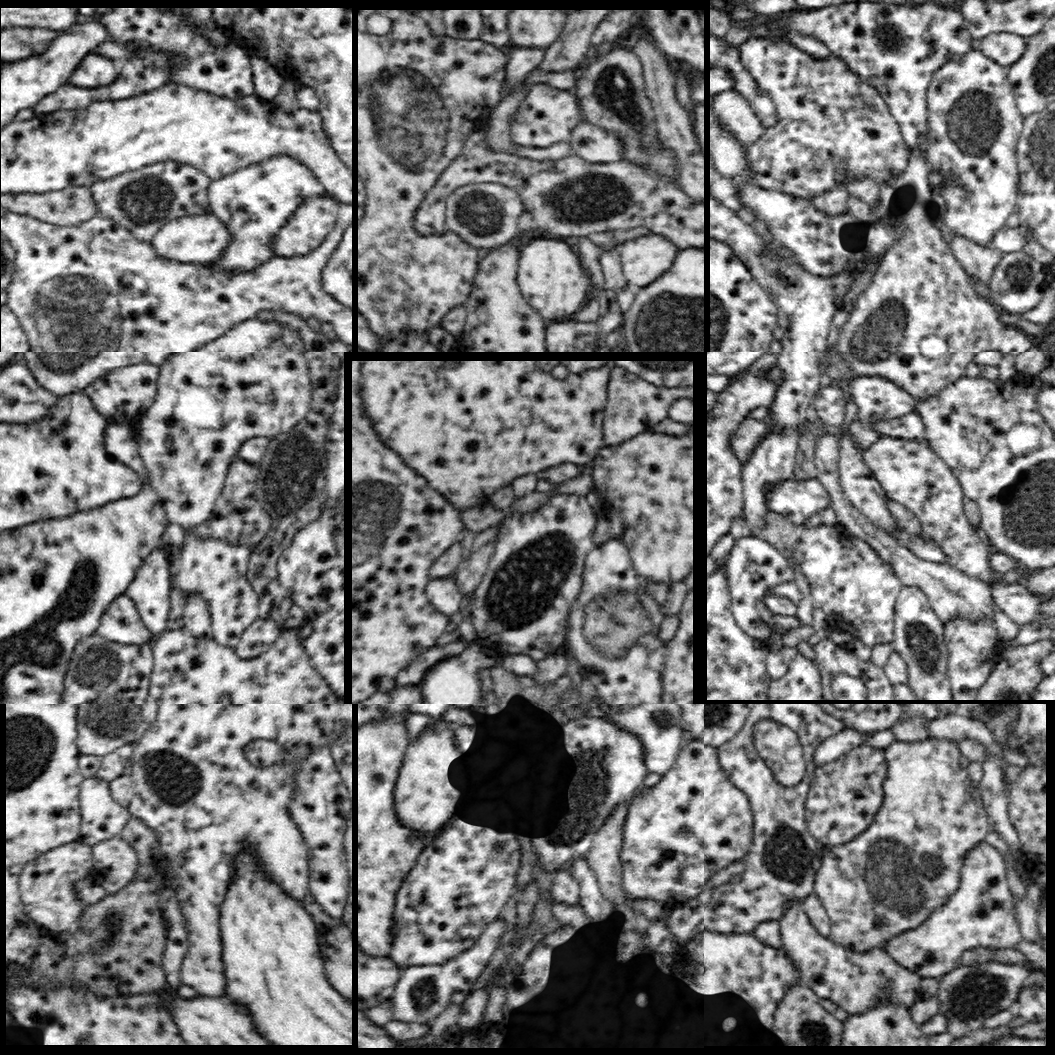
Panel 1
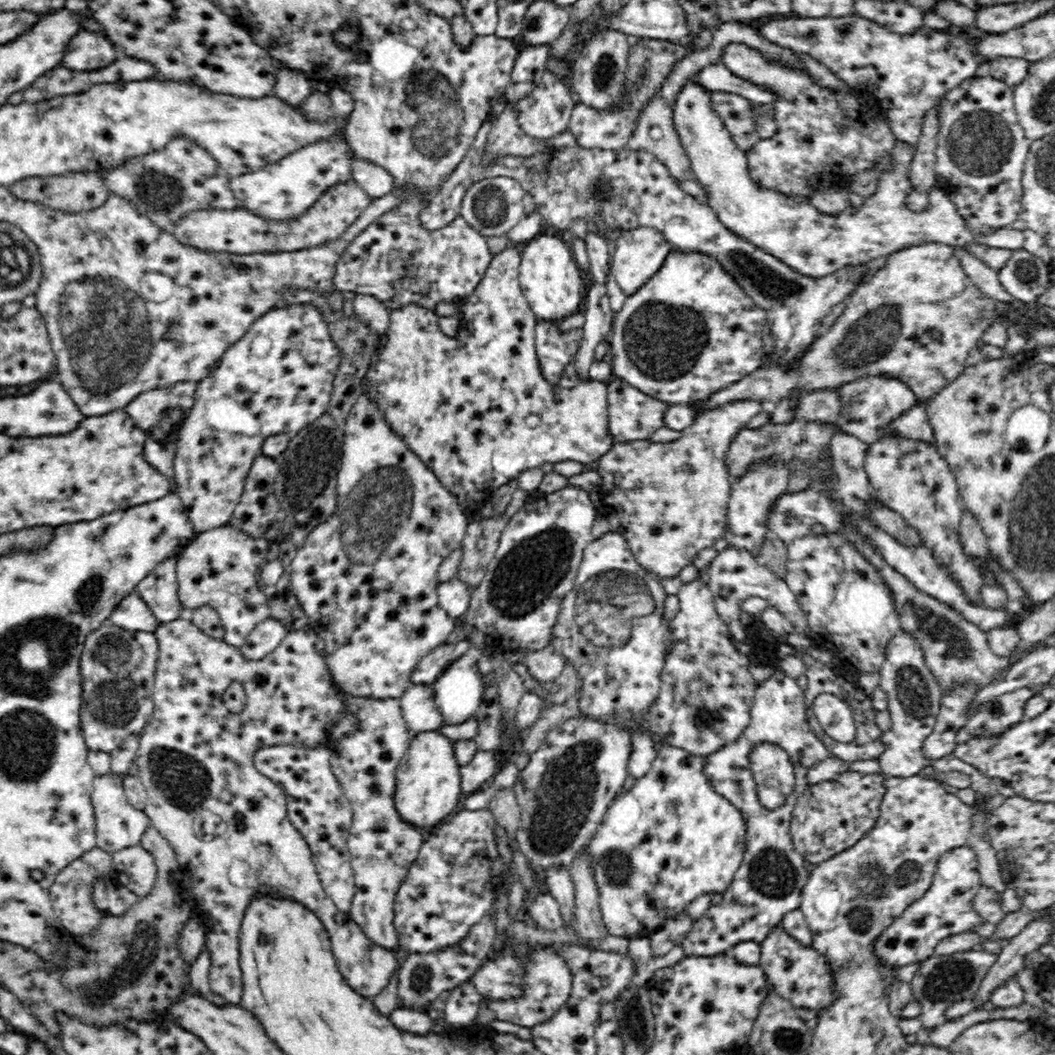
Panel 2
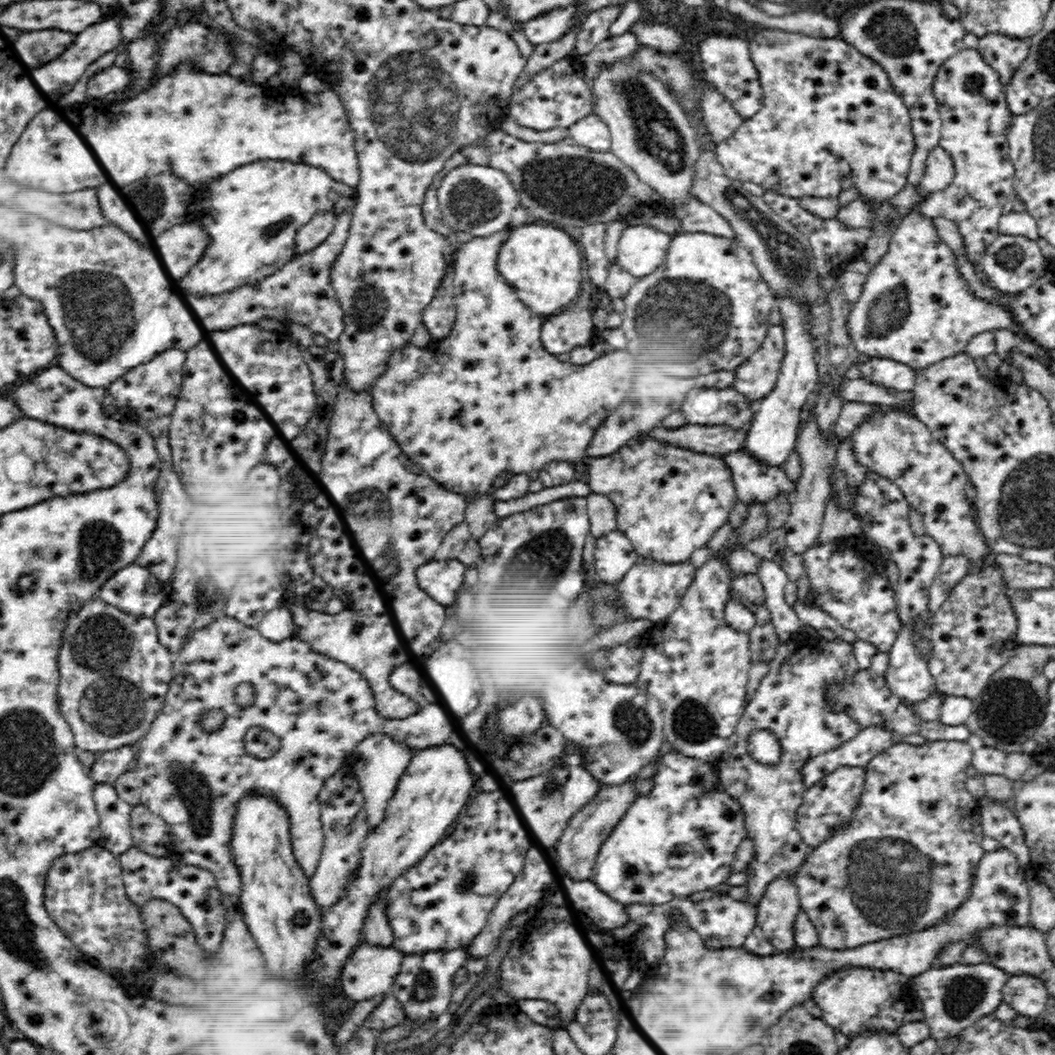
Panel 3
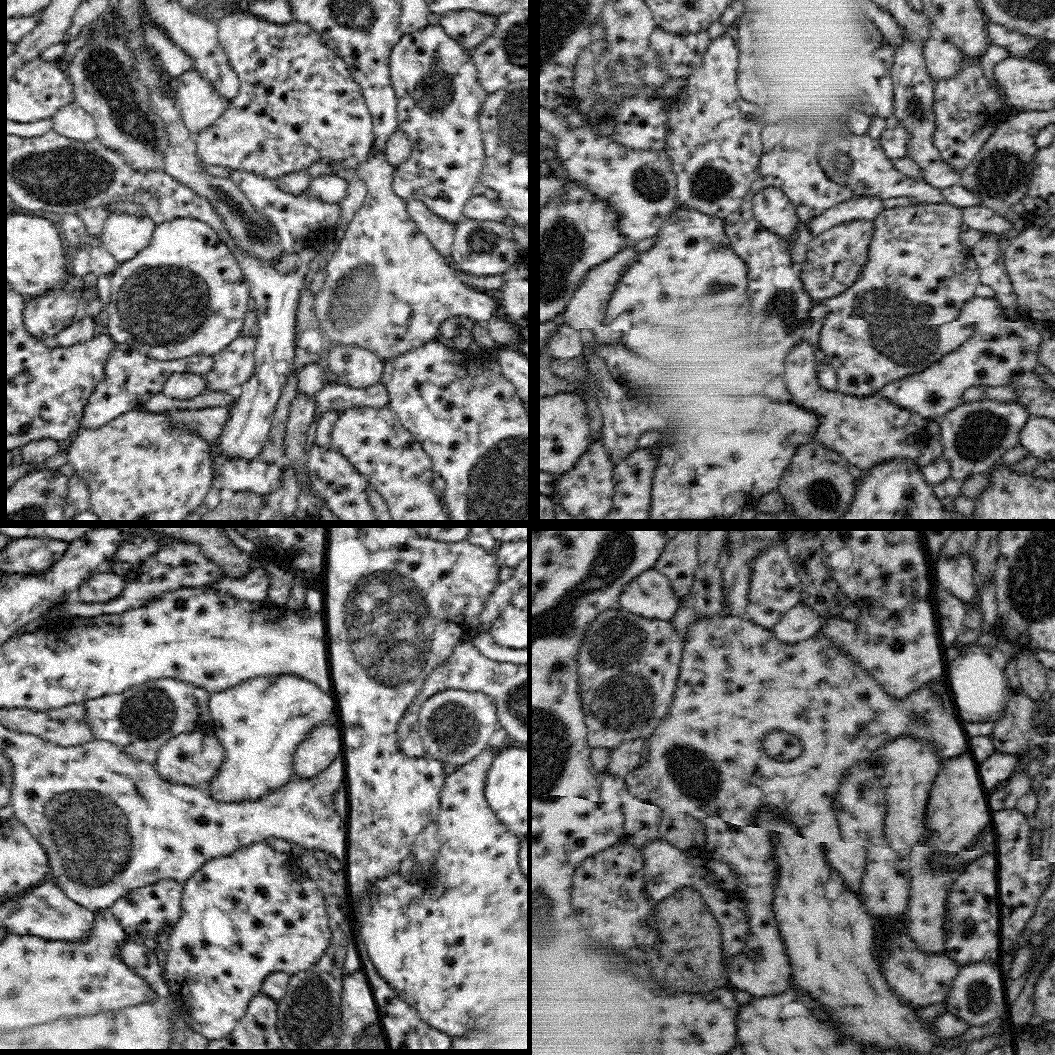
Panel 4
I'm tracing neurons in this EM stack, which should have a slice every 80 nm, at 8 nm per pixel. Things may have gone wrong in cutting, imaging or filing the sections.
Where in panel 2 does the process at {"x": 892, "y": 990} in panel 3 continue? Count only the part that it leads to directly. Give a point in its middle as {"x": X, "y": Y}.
{"x": 799, "y": 974}

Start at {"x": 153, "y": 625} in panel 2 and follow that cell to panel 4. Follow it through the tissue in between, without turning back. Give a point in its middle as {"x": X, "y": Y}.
{"x": 650, "y": 595}

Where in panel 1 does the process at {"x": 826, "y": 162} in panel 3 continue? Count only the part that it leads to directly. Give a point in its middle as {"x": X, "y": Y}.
{"x": 832, "y": 126}

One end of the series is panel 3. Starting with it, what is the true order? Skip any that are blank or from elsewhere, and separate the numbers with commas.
3, 4, 1, 2

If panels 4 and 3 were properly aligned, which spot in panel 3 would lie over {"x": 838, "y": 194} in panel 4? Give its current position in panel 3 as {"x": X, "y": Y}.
{"x": 836, "y": 735}

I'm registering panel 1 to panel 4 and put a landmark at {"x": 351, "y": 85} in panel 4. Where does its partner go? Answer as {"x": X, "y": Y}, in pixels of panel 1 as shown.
{"x": 890, "y": 111}

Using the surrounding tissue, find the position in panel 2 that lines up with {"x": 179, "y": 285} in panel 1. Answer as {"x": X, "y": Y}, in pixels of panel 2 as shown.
{"x": 200, "y": 281}

